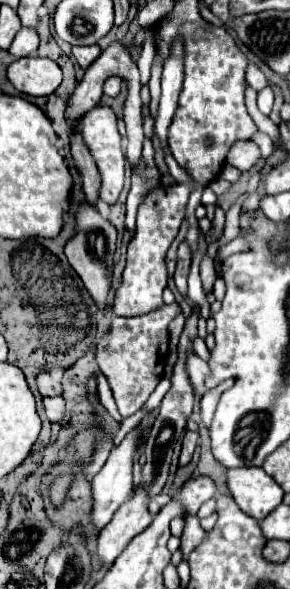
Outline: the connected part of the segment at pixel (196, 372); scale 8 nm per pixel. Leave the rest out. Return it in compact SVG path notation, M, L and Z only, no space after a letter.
M191 353L191 355L187 357L185 367L187 367L187 377L189 377L191 385L195 387L195 393L203 393L203 391L205 391L203 381L205 381L205 377L211 373L211 371L209 371L209 365L207 365L203 359L199 359L195 353Z

